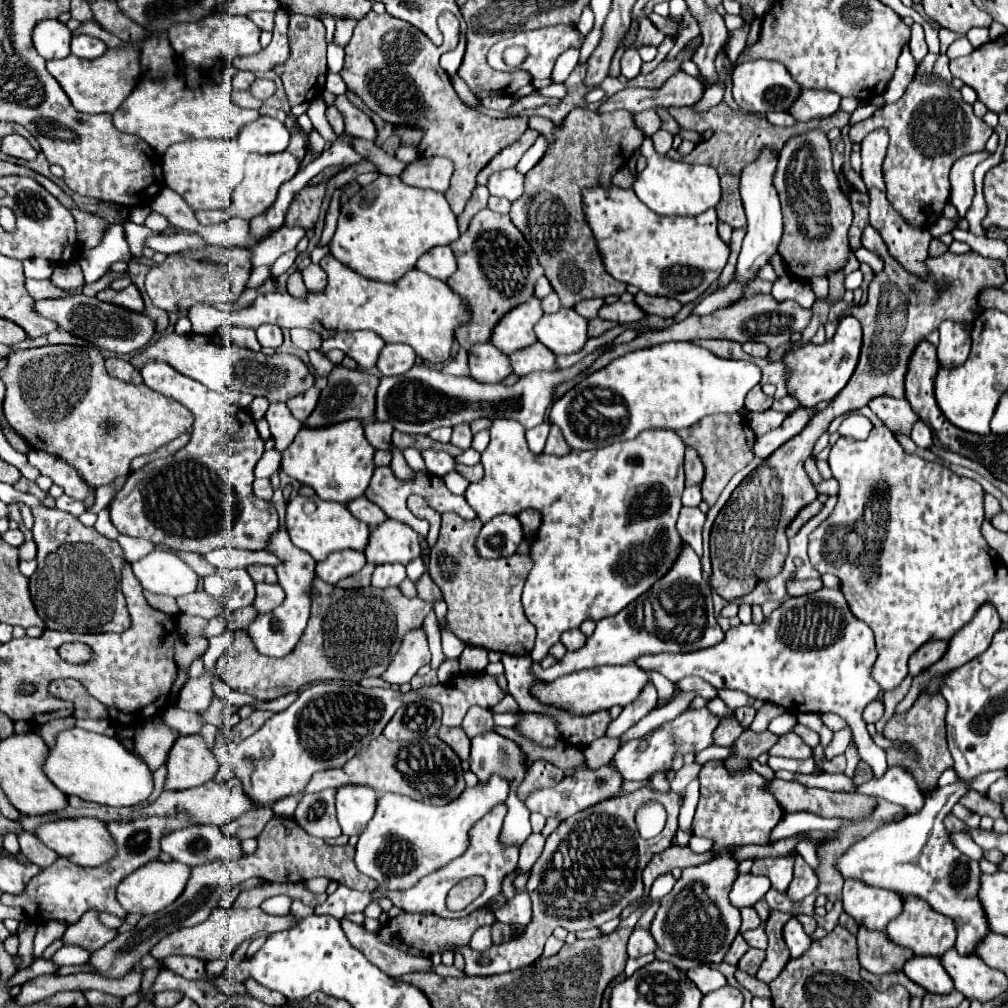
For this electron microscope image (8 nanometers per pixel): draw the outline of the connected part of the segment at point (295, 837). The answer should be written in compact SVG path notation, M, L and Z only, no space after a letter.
M273 815L273 819L265 825L263 833L257 837L257 841L259 841L257 851L239 861L211 861L211 863L193 867L187 887L179 895L179 899L175 899L169 907L165 907L155 915L141 917L133 931L119 933L105 947L93 951L87 965L93 967L97 975L103 975L107 979L121 979L135 965L139 965L141 957L147 955L151 947L157 945L163 937L171 935L181 927L193 927L205 921L209 917L209 911L219 905L219 899L225 891L231 891L233 887L241 885L251 877L261 877L263 881L271 881L271 883L305 883L315 877L327 877L331 881L337 881L339 885L347 885L357 891L373 891L377 887L373 879L357 871L353 863L355 849L351 845L343 845L343 847L327 845L323 839L311 837L305 829L301 829L295 819Z

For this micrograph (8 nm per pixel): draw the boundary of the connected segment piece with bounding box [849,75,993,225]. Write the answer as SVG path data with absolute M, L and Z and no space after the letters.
M923 75L923 77L913 79L907 87L905 95L899 101L875 111L869 119L853 125L849 131L849 137L853 143L861 143L861 139L877 127L885 127L889 131L891 139L889 139L889 149L887 149L887 157L883 163L887 197L891 201L891 205L899 213L903 213L903 217L907 221L911 221L915 225L931 225L941 215L941 211L949 199L949 189L951 189L949 187L949 169L951 169L951 165L967 153L983 151L987 139L993 133L993 129L989 129L983 119L975 117L973 107L961 99L961 93L953 85L941 81L939 77L935 77L935 79L933 77L935 75Z

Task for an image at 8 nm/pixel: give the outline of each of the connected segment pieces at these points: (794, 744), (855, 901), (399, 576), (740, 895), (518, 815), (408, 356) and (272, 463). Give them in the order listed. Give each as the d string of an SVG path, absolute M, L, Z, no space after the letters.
M787 733L787 735L779 735L779 741L769 749L769 755L805 759L805 757L811 755L811 749L803 743L803 739L799 735Z
M845 879L843 909L869 929L885 929L891 919L903 911L903 895L893 889L871 887L861 879Z
M377 565L373 571L371 585L377 589L385 589L391 585L399 585L405 579L405 567L401 565Z
M739 875L731 887L729 893L729 901L733 907L743 909L743 907L753 907L759 899L765 897L767 889L771 887L771 883L763 877L763 875Z
M515 789L513 793L509 793L509 799L505 801L507 805L507 815L505 815L505 823L499 835L499 843L503 847L521 847L525 843L525 839L531 835L530 811L524 803L521 803L515 797Z
M385 345L379 361L377 361L377 369L385 375L385 377L393 377L393 375L403 375L407 373L413 363L415 363L415 351L409 345Z
M275 449L265 450L263 457L259 459L259 463L257 463L257 467L255 467L255 475L269 479L269 477L271 477L273 473L277 473L277 469L280 468L281 458L281 452Z

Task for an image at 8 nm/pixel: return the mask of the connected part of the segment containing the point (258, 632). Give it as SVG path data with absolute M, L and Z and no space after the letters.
M283 525L273 533L267 551L281 559L281 563L275 567L275 571L277 571L279 583L281 583L281 587L283 587L287 597L271 613L259 615L249 625L249 635L253 637L253 643L257 645L257 651L261 651L265 655L271 655L271 657L283 657L283 655L287 655L287 653L291 653L295 649L295 645L299 643L299 639L301 639L301 635L303 635L303 631L307 627L309 605L311 605L309 591L311 591L311 581L315 577L315 561L313 561L313 557L309 557L305 551L297 549L291 543L291 539L287 535L287 529Z

